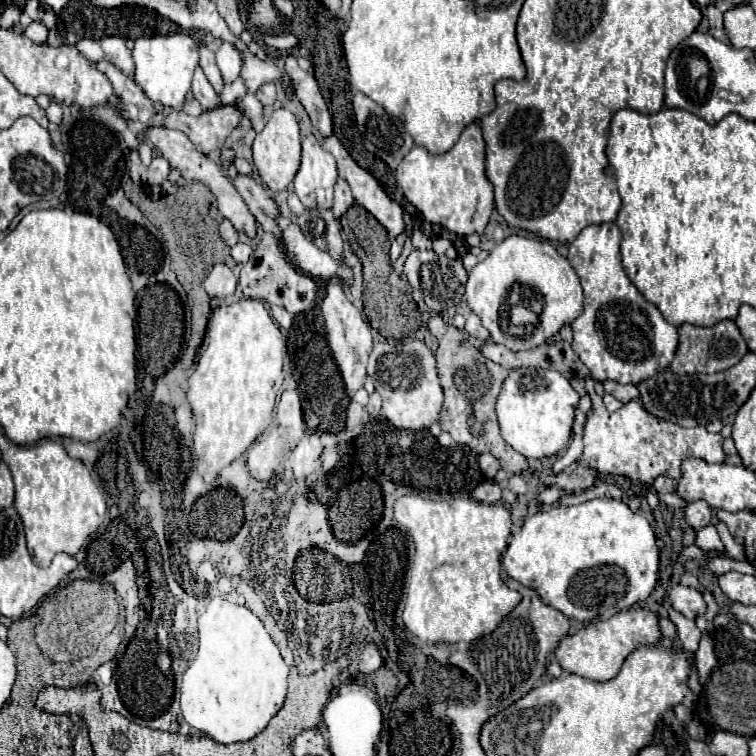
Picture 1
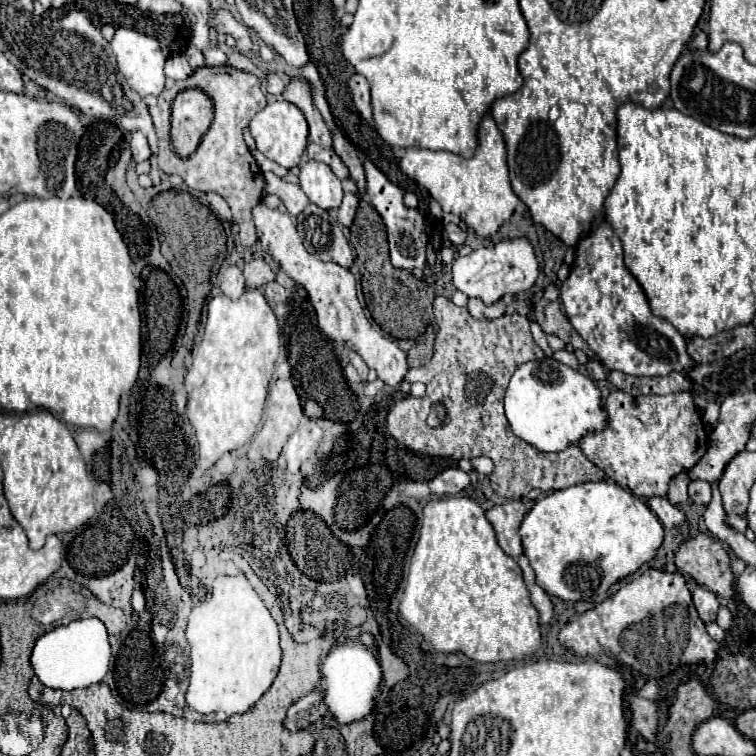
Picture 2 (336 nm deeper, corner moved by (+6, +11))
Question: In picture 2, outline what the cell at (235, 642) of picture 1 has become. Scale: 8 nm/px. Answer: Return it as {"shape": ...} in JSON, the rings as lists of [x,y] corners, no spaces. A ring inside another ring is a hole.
{"shape":[[[238,573],[238,575],[218,575],[216,579],[214,579],[214,583],[212,583],[212,589],[210,589],[210,599],[204,599],[204,601],[194,601],[194,607],[186,607],[188,611],[190,611],[190,615],[188,615],[188,623],[186,623],[186,641],[188,641],[188,645],[190,645],[190,683],[188,683],[188,689],[186,689],[186,703],[188,703],[188,707],[190,709],[194,709],[194,711],[198,711],[200,715],[214,715],[214,719],[212,721],[196,721],[196,722],[213,722],[220,723],[226,721],[228,718],[232,717],[232,715],[236,715],[236,713],[246,713],[246,711],[250,711],[254,705],[256,705],[256,701],[270,689],[270,685],[272,685],[272,681],[276,679],[276,675],[278,675],[278,667],[281,664],[282,651],[280,645],[278,645],[278,627],[276,627],[276,621],[270,617],[270,611],[266,609],[266,605],[262,603],[262,599],[256,595],[256,591],[252,589],[252,585],[248,583],[248,579],[242,575],[242,573]]]}

